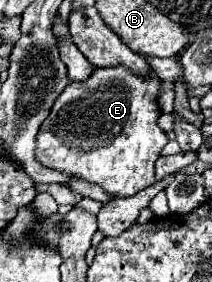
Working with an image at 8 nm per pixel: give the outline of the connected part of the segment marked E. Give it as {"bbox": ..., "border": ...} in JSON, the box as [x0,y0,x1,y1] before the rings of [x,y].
{"bbox":[36,67,168,197],"border":[[[122,67],[96,69],[86,81],[68,83],[36,135],[36,159],[48,169],[100,185],[112,197],[130,197],[144,191],[156,183],[154,163],[168,143],[164,131],[156,125],[160,115],[156,105],[158,89],[160,79],[154,77],[154,73],[150,73],[148,79],[142,79]]]}

